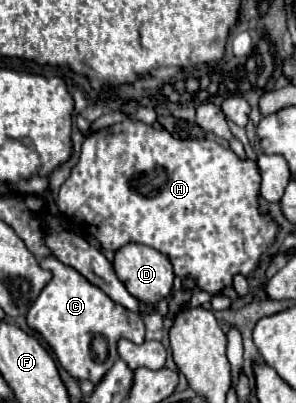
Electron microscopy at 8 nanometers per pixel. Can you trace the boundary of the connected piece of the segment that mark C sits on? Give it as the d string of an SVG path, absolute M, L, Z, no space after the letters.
M47 256L41 268L51 270L51 282L41 290L39 298L27 312L27 326L43 336L59 364L77 380L91 380L97 384L117 360L117 340L127 338L137 344L145 338L145 324L137 312L129 312L115 304L103 290L93 286L75 268L61 264L57 258Z

